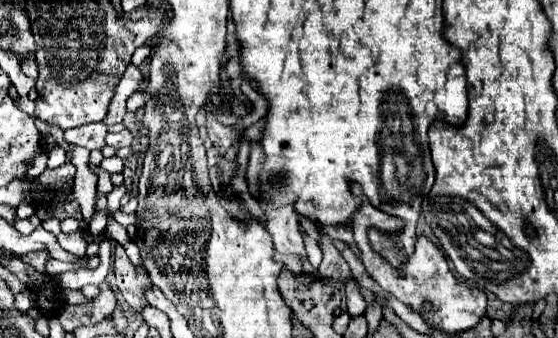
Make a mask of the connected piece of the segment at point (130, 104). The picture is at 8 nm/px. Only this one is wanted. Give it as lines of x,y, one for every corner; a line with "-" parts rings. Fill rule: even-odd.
137,91
133,93
129,99
127,99
127,111
137,111
145,105
145,99
149,99
149,95
145,95
143,91

